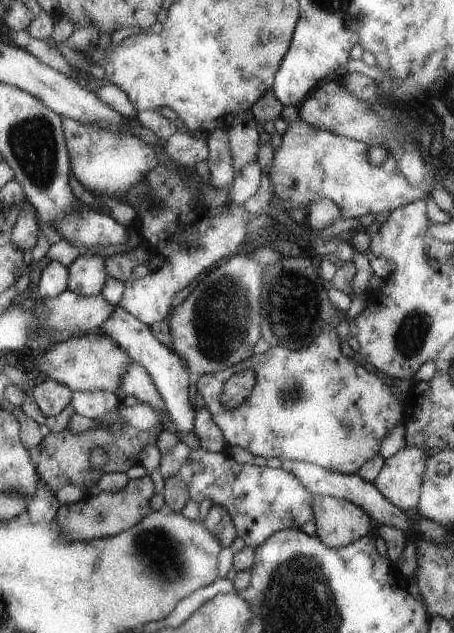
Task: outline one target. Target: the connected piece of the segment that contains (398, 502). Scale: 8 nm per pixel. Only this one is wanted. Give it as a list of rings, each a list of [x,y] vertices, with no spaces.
[[[405,445],[384,459],[373,486],[391,506],[401,511],[413,508],[420,493],[425,458],[427,454],[421,448]]]

